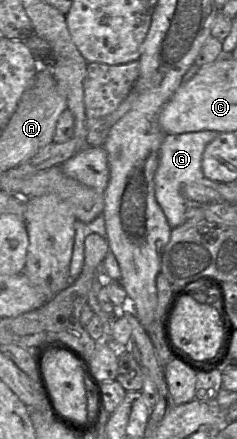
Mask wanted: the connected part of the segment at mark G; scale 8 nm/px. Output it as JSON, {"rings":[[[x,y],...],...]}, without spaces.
{"rings":[[[198,131],[164,136],[159,154],[159,164],[155,173],[155,197],[164,212],[170,227],[183,224],[190,203],[184,197],[182,188],[204,178],[202,155],[206,146],[219,135],[216,131]]]}

